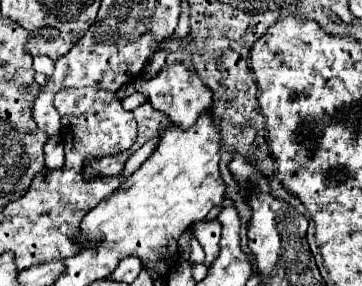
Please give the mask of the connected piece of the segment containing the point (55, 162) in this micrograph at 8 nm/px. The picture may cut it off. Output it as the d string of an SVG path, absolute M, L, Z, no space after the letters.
M48 137L46 145L44 145L44 157L46 157L46 167L50 169L58 169L64 165L64 149L60 143L60 137Z

